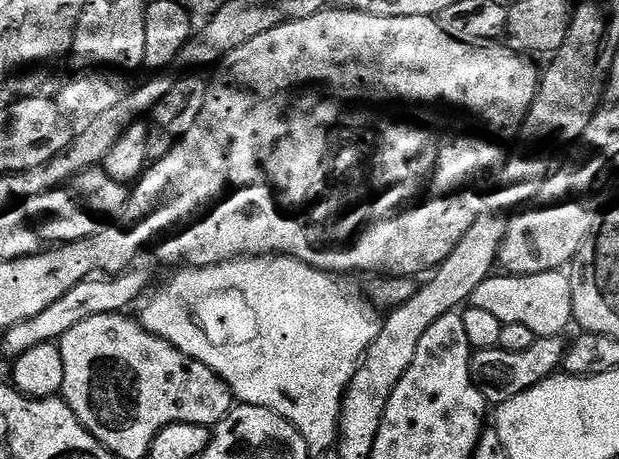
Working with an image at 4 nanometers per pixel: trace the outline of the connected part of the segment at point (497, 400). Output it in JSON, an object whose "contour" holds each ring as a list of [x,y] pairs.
{"contour":[[[543,336],[523,354],[511,354],[502,348],[482,348],[474,351],[471,358],[471,382],[485,399],[486,405],[500,406],[515,394],[523,394],[523,390],[531,390],[548,376],[554,375],[565,361],[566,341],[561,336]]]}

